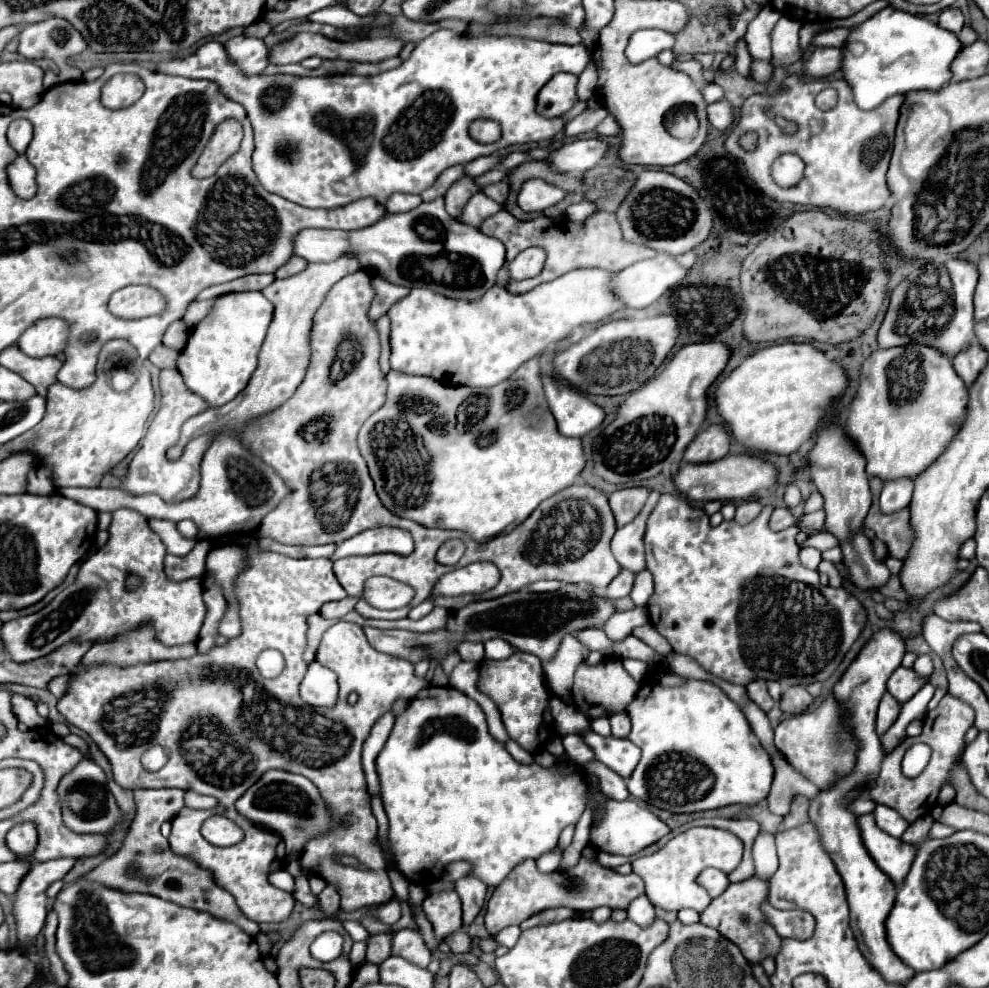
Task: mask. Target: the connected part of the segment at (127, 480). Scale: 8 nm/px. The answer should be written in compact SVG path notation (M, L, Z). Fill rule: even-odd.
M163 369L159 374L159 384L162 391L161 406L155 414L153 422L147 428L145 438L141 440L141 446L135 454L135 458L129 464L127 476L123 478L123 488L131 490L133 494L159 494L167 504L177 504L187 498L191 498L197 492L200 483L200 464L203 454L207 452L207 446L211 446L213 440L207 440L207 436L199 436L191 440L185 448L181 458L169 460L167 450L177 444L180 437L182 424L193 414L207 408L207 402L191 392L177 369Z

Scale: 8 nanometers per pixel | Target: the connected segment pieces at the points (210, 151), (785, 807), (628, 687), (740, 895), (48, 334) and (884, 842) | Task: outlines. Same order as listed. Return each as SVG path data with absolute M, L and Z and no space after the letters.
M225 120L217 126L215 134L211 136L211 142L205 146L197 166L193 168L193 176L197 178L207 178L215 174L215 170L233 154L239 150L243 136L243 128L239 126L237 120Z
M777 752L777 772L775 772L775 782L771 786L771 812L787 816L793 794L803 794L807 800L811 800L811 787L818 789L801 774L791 770L783 754Z
M605 658L603 664L579 664L575 670L575 682L573 682L573 702L575 706L587 714L589 720L597 720L597 718L609 718L615 714L625 712L627 704L635 698L639 690L639 684L631 678L631 674L627 674L621 666L619 658Z
M749 878L739 884L729 884L729 888L701 912L701 922L705 926L719 930L725 938L735 942L751 964L761 962L765 956L775 956L781 942L775 928L765 922L765 916L761 912L761 902L765 898L767 898L767 884L757 878Z
M45 318L31 324L17 340L19 350L23 348L27 356L59 354L65 346L67 324L59 318Z
M873 814L859 816L857 826L861 832L863 844L865 844L867 852L871 854L871 858L875 860L875 864L895 882L895 886L899 886L905 880L905 876L909 874L909 868L917 854L915 846L879 830L875 826Z

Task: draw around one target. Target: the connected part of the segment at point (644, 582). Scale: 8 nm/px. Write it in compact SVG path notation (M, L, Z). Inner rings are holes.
M641 570L635 574L635 582L633 582L633 590L631 590L631 600L635 602L635 606L645 608L649 598L653 594L653 578L649 570Z

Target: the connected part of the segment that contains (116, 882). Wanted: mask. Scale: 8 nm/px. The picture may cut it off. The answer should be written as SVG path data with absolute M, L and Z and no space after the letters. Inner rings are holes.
M161 788L161 790L135 790L135 804L137 804L137 816L133 820L133 826L131 826L121 850L117 850L111 858L107 858L95 870L91 870L87 874L87 878L101 882L109 888L125 890L125 892L149 892L149 894L155 894L163 900L175 902L185 908L195 906L193 910L201 910L201 912L209 912L211 916L225 918L225 920L237 924L245 934L257 936L259 924L245 918L245 914L239 910L235 898L231 894L227 894L227 890L223 890L215 882L213 874L209 870L199 868L189 858L177 856L171 850L167 838L161 834L161 824L165 820L171 820L185 804L189 808L213 808L215 798L203 796L197 792L189 792L189 790L183 792L177 788Z

